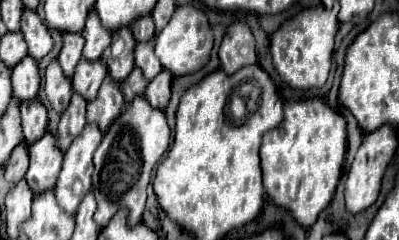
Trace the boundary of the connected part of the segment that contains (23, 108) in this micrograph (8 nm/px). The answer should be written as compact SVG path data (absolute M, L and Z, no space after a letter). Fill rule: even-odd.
M38 99L22 101L20 103L20 117L22 117L22 129L24 129L24 139L28 145L38 141L46 129L48 129L48 113L46 107Z

